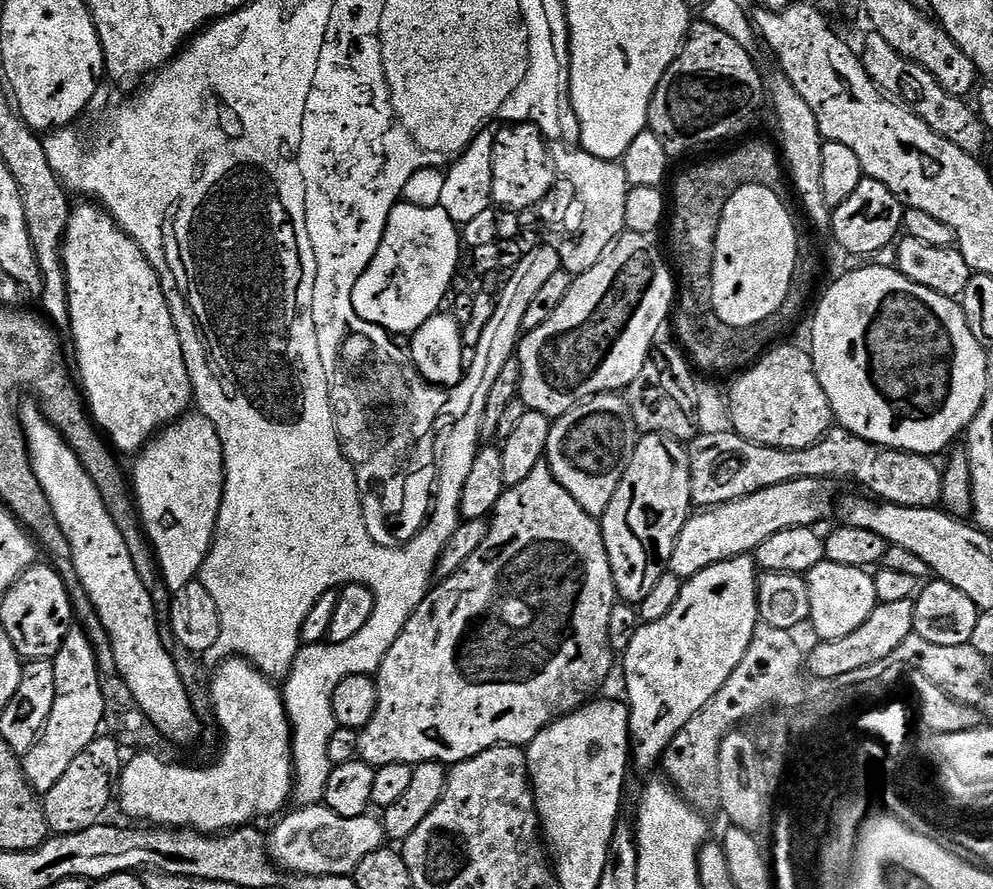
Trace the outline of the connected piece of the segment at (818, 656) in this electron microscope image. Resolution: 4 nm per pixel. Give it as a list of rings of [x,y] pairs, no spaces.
[[[890,602],[889,604],[877,603],[876,609],[854,630],[854,634],[846,634],[846,638],[837,640],[821,640],[814,646],[814,650],[806,656],[806,668],[813,676],[820,680],[833,682],[839,675],[853,673],[866,667],[872,667],[875,663],[882,662],[893,654],[894,650],[906,641],[908,635],[913,633],[914,603]]]

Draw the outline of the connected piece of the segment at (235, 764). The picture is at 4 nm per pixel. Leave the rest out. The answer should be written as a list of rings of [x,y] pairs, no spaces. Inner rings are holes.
[[[229,658],[221,660],[215,665],[214,675],[210,680],[212,692],[212,709],[211,715],[216,715],[216,724],[220,727],[220,732],[224,735],[224,746],[220,750],[220,757],[213,762],[209,768],[191,768],[188,764],[167,764],[166,761],[154,752],[136,752],[133,760],[123,765],[122,771],[118,777],[118,804],[120,808],[129,816],[132,822],[147,822],[152,826],[163,826],[169,830],[191,830],[193,832],[202,832],[205,834],[223,834],[232,831],[233,828],[243,828],[251,825],[253,822],[260,822],[263,816],[272,816],[280,807],[283,806],[294,792],[294,769],[292,766],[292,724],[288,720],[288,712],[284,708],[284,697],[281,689],[276,688],[269,677],[264,676],[261,672],[253,667],[248,660],[239,658]]]

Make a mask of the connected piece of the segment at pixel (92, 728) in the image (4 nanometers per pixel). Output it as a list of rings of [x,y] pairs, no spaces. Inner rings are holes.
[[[73,626],[68,631],[66,642],[62,642],[62,650],[58,650],[52,665],[56,679],[54,710],[50,710],[50,718],[38,742],[22,758],[24,777],[37,794],[48,792],[50,786],[66,774],[70,762],[74,762],[74,758],[78,758],[78,754],[82,754],[82,750],[101,735],[104,724],[102,677],[96,665],[95,650],[81,627]]]

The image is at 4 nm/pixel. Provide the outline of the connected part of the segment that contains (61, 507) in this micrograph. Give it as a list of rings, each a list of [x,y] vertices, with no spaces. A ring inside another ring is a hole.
[[[39,403],[28,404],[18,412],[20,425],[24,428],[24,437],[28,443],[28,456],[32,459],[32,469],[42,486],[44,496],[48,499],[50,510],[62,530],[66,541],[72,551],[73,568],[85,587],[86,594],[93,603],[97,618],[105,627],[109,635],[109,646],[117,663],[116,675],[121,676],[130,686],[130,694],[134,694],[134,702],[146,714],[146,718],[164,736],[165,741],[176,744],[188,744],[200,732],[200,720],[198,712],[192,706],[186,688],[182,684],[182,678],[175,669],[174,658],[171,651],[163,648],[160,637],[159,622],[156,620],[154,602],[142,582],[138,578],[138,570],[134,570],[134,558],[130,558],[130,550],[126,546],[126,538],[122,538],[122,530],[114,526],[114,518],[110,518],[110,510],[102,498],[102,494],[95,485],[95,480],[86,470],[86,466],[78,458],[78,454],[62,432],[59,431],[45,416],[43,407]]]

